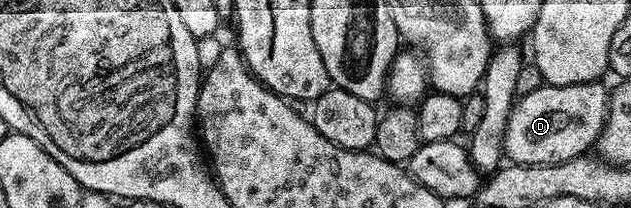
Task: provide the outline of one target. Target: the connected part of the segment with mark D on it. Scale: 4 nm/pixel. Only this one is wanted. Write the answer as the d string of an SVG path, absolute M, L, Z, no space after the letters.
M601 83L544 84L531 95L516 98L506 127L504 156L514 165L542 165L588 154L603 131L608 110L609 93Z

